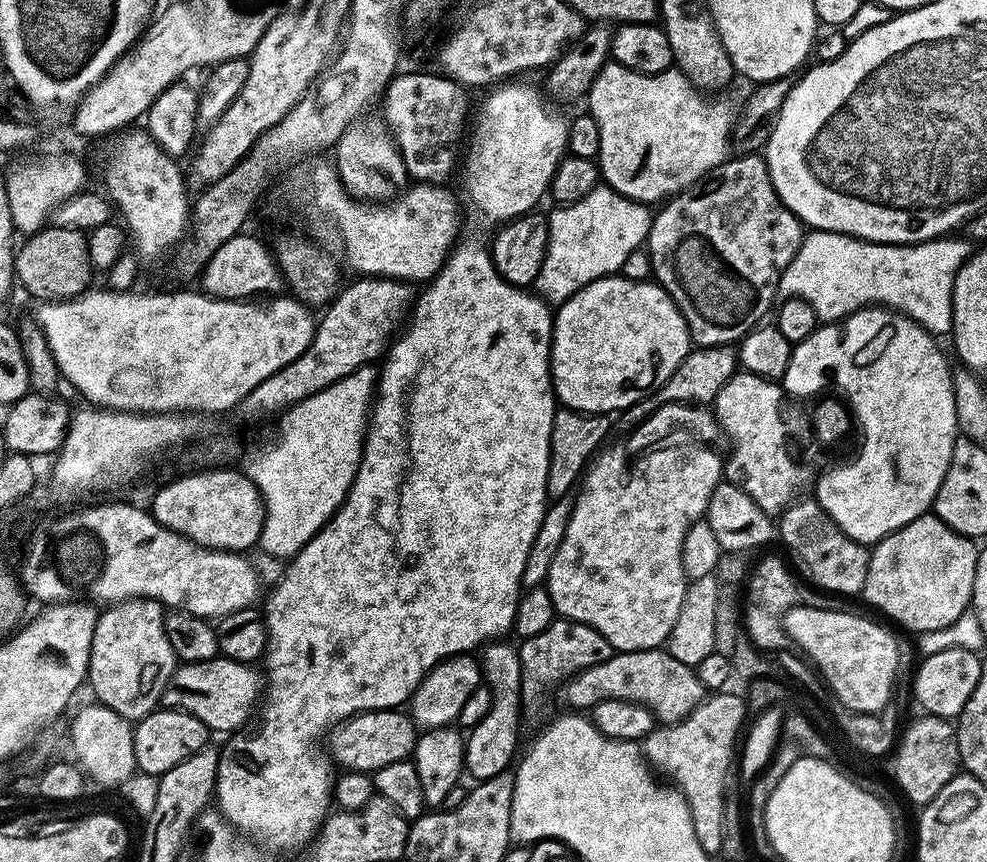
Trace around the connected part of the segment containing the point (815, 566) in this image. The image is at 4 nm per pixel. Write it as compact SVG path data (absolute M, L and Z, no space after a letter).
M809 498L805 504L792 504L778 524L778 536L792 551L792 560L800 567L799 575L813 580L820 588L828 592L837 592L840 596L857 596L863 593L868 582L868 562L870 552L863 544L851 540L834 521L827 516L815 499Z

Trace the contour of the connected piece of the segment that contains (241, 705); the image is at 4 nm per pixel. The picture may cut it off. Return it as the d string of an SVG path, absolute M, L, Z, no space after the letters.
M227 658L184 664L177 667L170 687L163 693L163 703L165 700L169 709L180 709L198 717L213 733L236 732L251 718L260 696L262 700L262 676L256 670Z

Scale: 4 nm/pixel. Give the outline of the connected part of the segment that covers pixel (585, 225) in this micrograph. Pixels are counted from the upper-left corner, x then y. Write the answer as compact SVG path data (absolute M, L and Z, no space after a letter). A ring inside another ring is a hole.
M601 186L582 202L569 208L557 207L548 220L548 244L618 244L618 252L641 251L652 232L654 212L649 205L628 200L614 189Z

